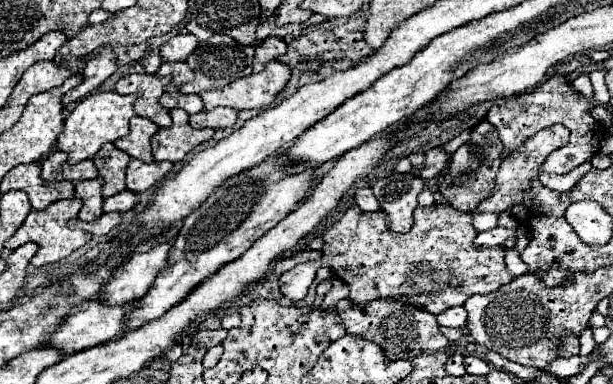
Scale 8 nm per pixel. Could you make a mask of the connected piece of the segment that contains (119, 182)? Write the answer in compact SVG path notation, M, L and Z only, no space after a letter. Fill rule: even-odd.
M105 144L93 158L99 178L103 178L103 198L109 198L125 190L125 170L131 158L115 148L115 144Z

